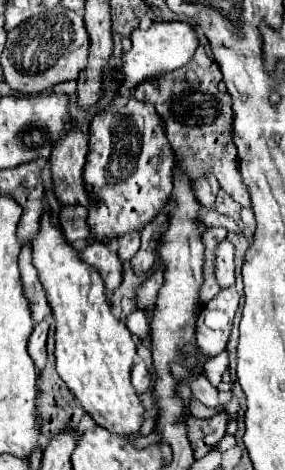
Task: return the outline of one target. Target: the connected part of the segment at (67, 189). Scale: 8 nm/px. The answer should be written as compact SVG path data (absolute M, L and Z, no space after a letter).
M72 127L72 133L66 133L66 137L62 141L58 141L58 145L54 147L54 153L50 155L52 185L54 185L54 193L56 193L56 197L58 197L60 203L66 203L66 205L84 205L84 207L96 205L96 199L90 197L90 193L84 187L86 157L88 157L88 135L82 133L80 129L76 129L76 127Z

